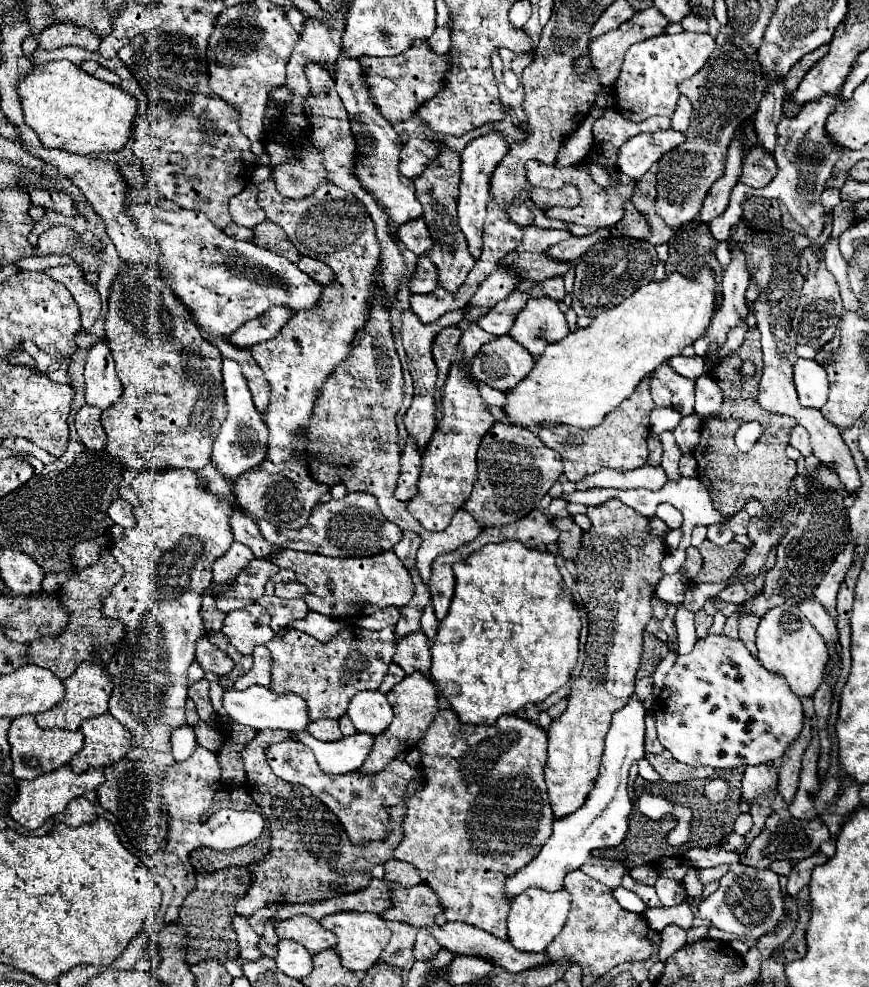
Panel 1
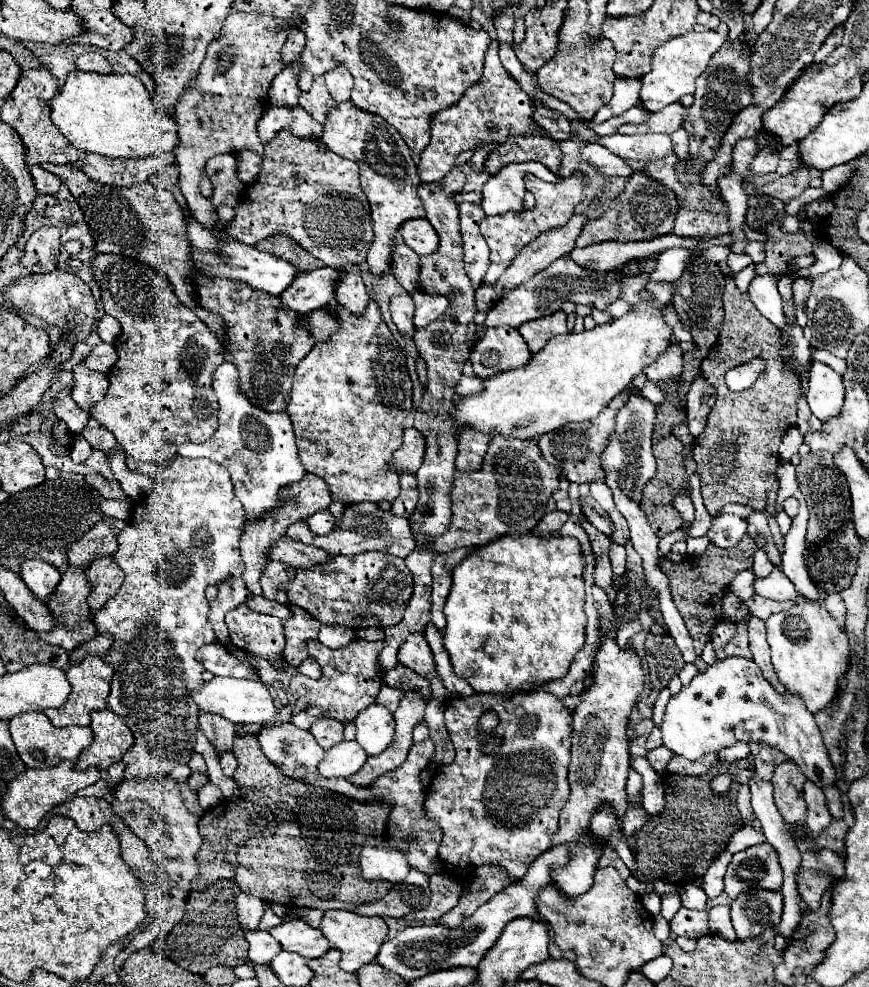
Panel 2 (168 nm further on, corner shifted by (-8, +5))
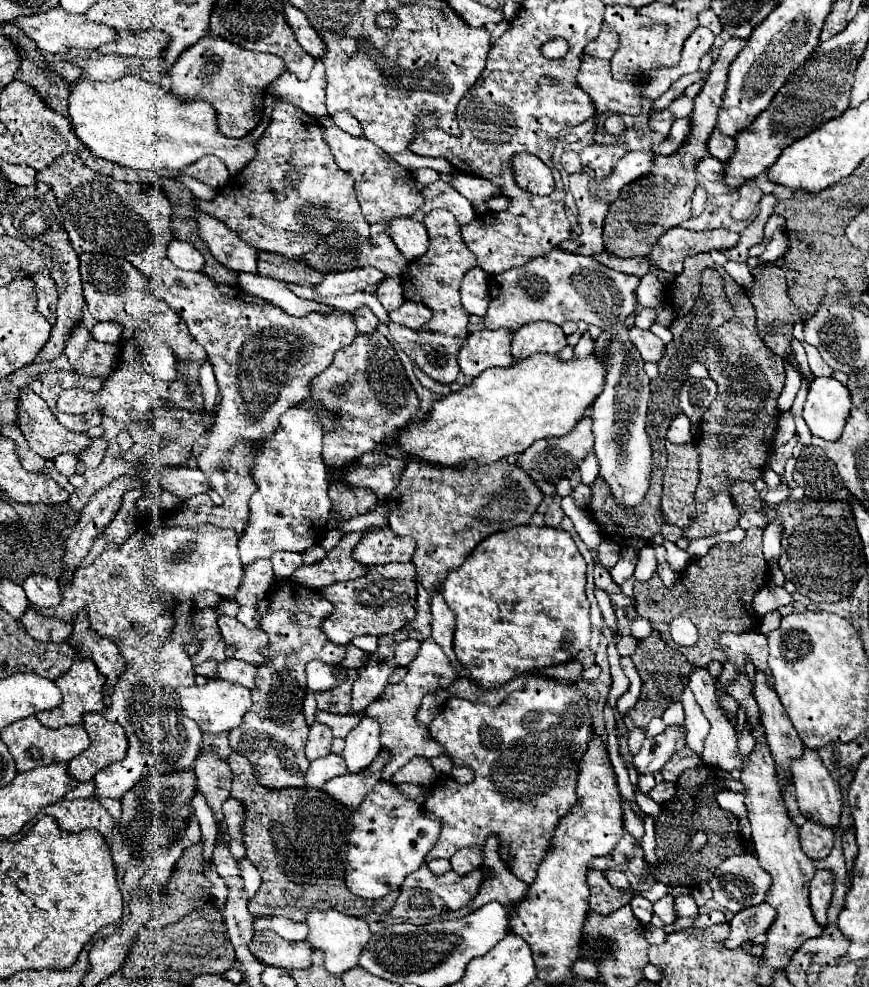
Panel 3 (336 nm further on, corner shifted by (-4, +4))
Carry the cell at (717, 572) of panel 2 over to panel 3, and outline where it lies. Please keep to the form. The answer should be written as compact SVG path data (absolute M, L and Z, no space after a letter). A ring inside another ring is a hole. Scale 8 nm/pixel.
M748 529L746 537L740 543L718 543L704 557L692 559L688 567L678 573L678 579L672 587L666 587L658 573L648 581L634 581L634 603L638 617L644 617L652 623L652 629L658 631L666 645L678 649L694 667L706 667L712 659L724 663L724 653L716 645L722 631L746 633L756 629L758 619L752 609L754 593L764 585L768 573L766 559L762 555L762 529ZM674 617L688 617L698 629L698 643L694 647L682 647L672 641L668 625Z

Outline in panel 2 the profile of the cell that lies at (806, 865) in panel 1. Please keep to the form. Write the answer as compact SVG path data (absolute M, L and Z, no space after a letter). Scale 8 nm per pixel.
M804 850L796 876L804 904L808 910L818 910L822 894L830 890L836 880L844 880L844 858L832 850Z

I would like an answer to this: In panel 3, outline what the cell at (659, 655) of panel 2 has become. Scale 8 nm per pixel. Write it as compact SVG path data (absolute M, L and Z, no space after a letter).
M652 631L650 637L638 641L636 651L632 653L632 661L634 661L634 665L636 665L636 669L638 669L640 677L642 677L642 693L640 693L638 703L630 709L630 717L632 717L632 721L638 727L646 729L646 725L648 725L648 721L652 717L660 717L662 711L670 703L674 703L674 701L680 699L682 689L688 683L688 675L692 673L694 665L690 665L690 661L686 661L686 657L680 651L670 649L662 641L660 633L656 633L656 631Z

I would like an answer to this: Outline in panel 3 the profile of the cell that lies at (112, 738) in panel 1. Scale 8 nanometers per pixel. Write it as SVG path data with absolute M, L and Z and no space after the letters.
M84 713L82 725L92 743L68 763L68 773L78 781L90 781L100 769L126 757L128 741L122 725L106 721L102 713Z

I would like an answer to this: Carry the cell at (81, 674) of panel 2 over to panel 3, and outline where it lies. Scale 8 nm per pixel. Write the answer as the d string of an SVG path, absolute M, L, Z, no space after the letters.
M80 659L80 661L74 661L72 667L60 675L56 681L54 681L60 689L62 689L62 703L52 709L52 711L40 711L36 717L46 725L46 727L64 727L64 725L80 725L82 723L82 715L84 713L102 713L104 711L104 683L106 683L106 677L96 669L94 661L92 659Z

